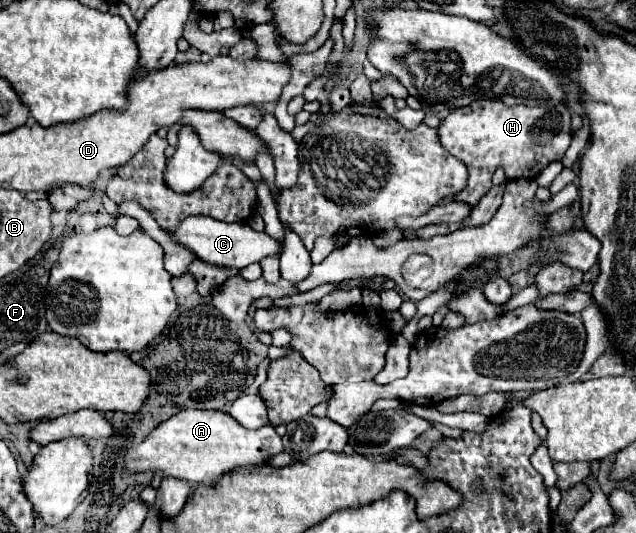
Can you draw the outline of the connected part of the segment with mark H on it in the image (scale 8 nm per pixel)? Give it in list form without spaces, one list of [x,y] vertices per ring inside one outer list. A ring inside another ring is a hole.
[[[473,101],[467,107],[453,109],[439,125],[437,135],[441,145],[457,159],[467,165],[469,179],[461,193],[451,199],[467,205],[477,205],[479,199],[491,189],[491,175],[495,169],[503,169],[505,177],[511,179],[535,179],[541,169],[553,161],[561,161],[571,143],[571,117],[545,119],[545,109],[515,105],[507,107],[501,101]]]

